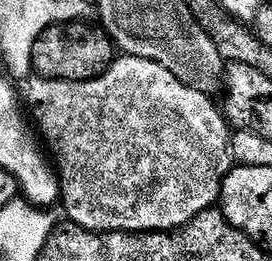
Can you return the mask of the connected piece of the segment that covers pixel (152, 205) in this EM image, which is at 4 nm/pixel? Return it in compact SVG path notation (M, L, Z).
M123 54L108 67L103 75L96 76L94 80L35 78L26 85L28 88L27 96L25 92L25 104L29 109L29 116L34 127L41 133L42 143L46 145L53 157L53 164L57 169L61 185L61 200L64 205L67 203L67 216L71 219L68 221L74 227L85 229L86 232L113 232L116 234L174 232L191 223L201 213L214 209L218 205L219 195L223 189L223 179L227 177L233 167L233 152L232 149L231 152L227 149L227 124L223 121L222 114L215 109L214 102L207 100L208 93L184 87L180 82L173 82L175 76L172 73L167 75L167 82L163 86L157 84L157 80L155 80L157 76L153 76L153 80L147 82L145 78L151 78L151 76L145 76L145 70L149 70L149 68L141 66L145 62L145 58Z

